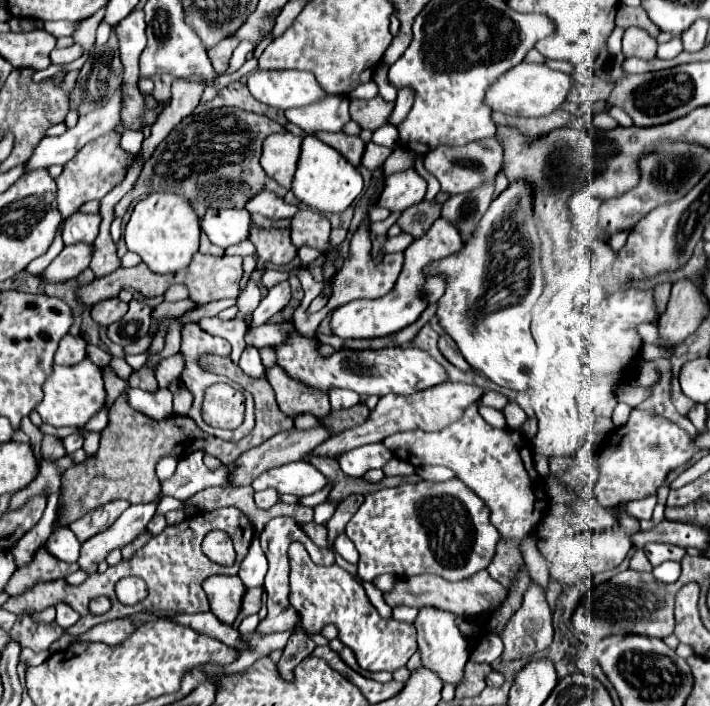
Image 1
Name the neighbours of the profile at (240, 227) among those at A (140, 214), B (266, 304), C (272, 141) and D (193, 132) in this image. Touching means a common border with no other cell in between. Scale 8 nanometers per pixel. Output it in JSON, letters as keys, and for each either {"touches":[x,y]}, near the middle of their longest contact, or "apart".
{"A":{"touches":[200,226]},"B":"apart","C":"apart","D":{"touches":[221,208]}}

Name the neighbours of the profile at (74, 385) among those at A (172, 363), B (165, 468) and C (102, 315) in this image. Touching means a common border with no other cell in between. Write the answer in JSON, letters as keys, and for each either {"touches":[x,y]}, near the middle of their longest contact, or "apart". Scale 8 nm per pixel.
{"A":"apart","B":"apart","C":"apart"}

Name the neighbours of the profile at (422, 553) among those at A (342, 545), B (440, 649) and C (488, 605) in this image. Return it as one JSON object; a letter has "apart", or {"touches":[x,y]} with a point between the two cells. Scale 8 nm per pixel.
{"A":{"touches":[354,546]},"B":"apart","C":{"touches":[441,576]}}

